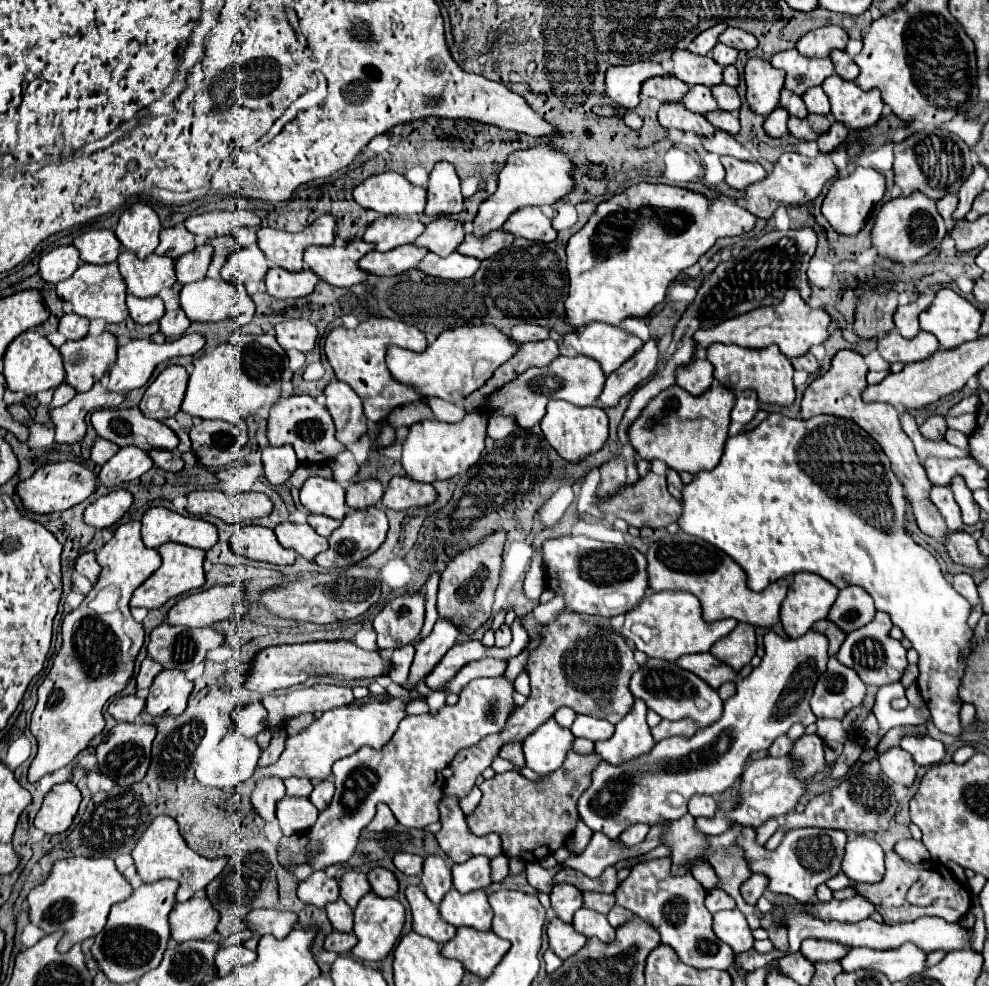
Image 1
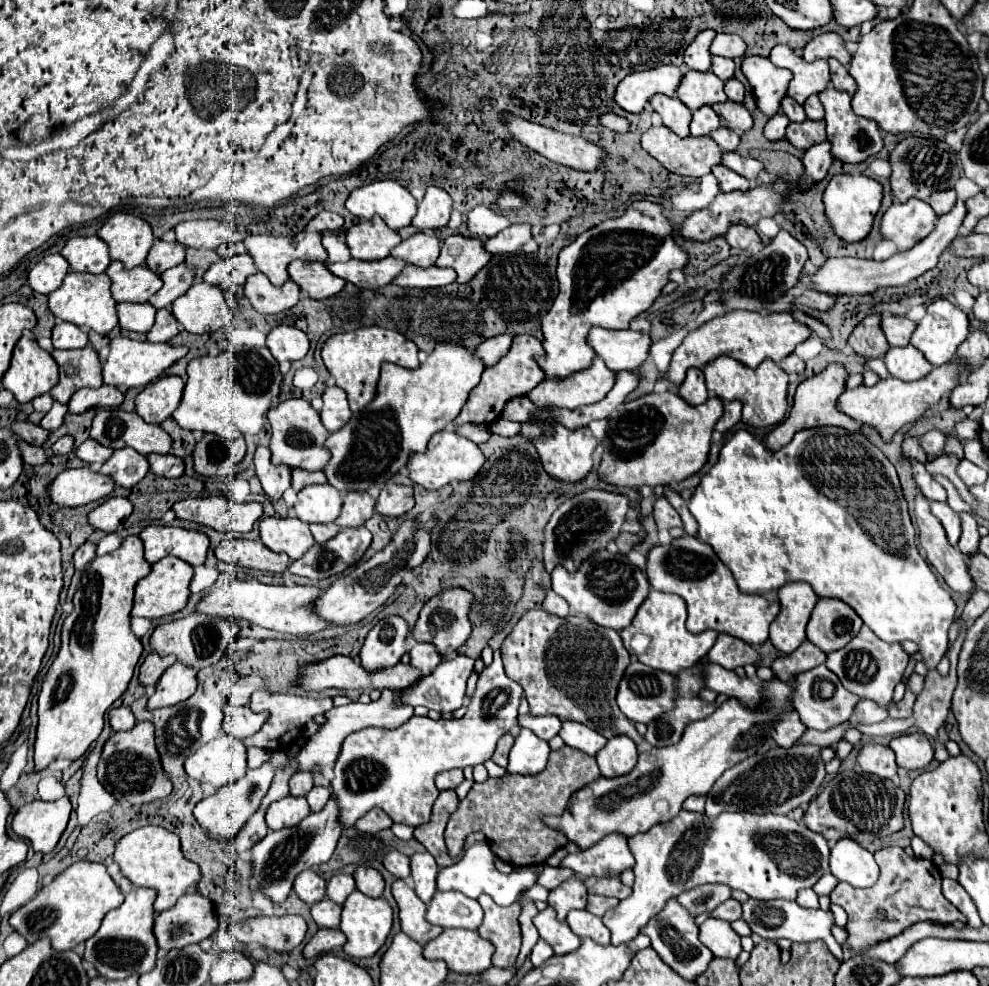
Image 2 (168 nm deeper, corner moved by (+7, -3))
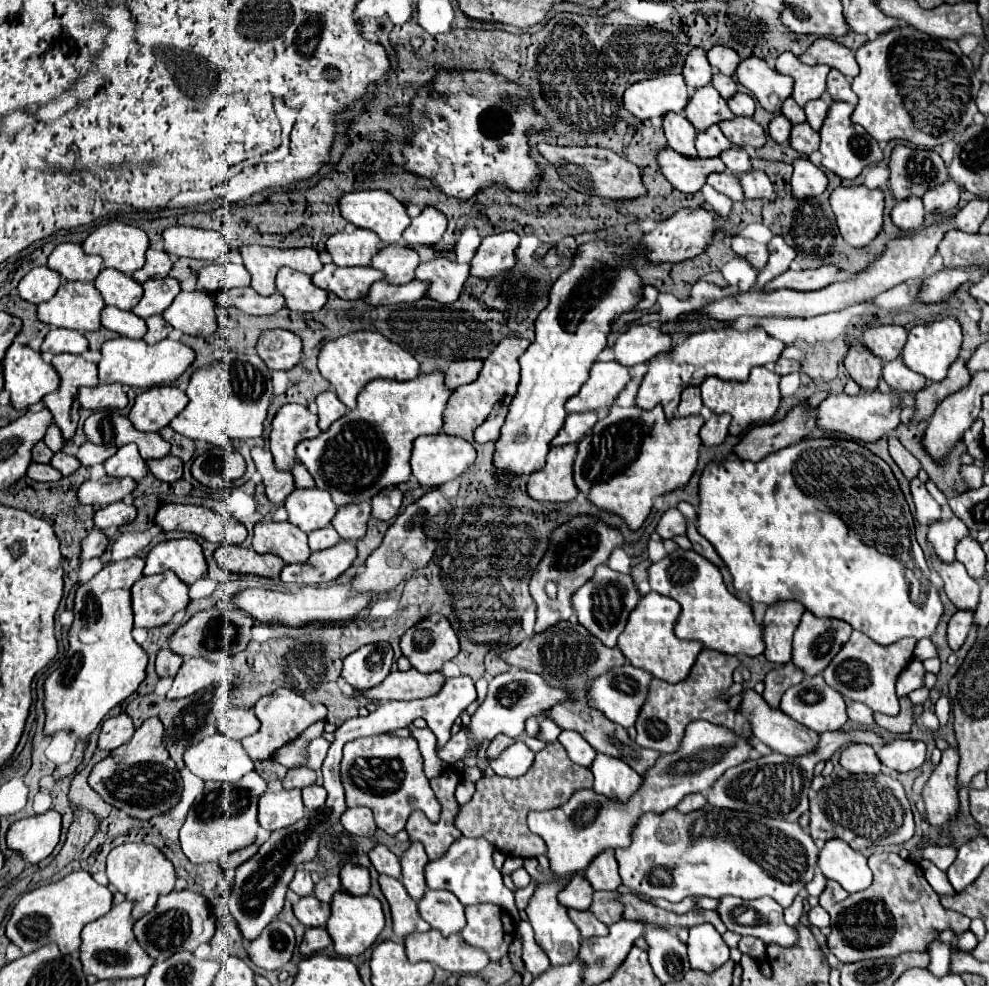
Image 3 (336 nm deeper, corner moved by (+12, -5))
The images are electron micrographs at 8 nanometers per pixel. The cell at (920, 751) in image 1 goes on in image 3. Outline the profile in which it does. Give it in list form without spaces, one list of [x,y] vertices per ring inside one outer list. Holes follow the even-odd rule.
[[[895,739],[877,749],[881,763],[895,771],[913,771],[925,763],[925,743],[911,739]]]

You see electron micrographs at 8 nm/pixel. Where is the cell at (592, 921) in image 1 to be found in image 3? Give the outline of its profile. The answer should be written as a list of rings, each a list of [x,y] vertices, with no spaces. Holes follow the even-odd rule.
[[[569,909],[569,917],[571,921],[579,927],[581,937],[597,937],[597,935],[605,935],[607,933],[607,925],[601,923],[589,909],[587,911],[579,911],[579,909]]]

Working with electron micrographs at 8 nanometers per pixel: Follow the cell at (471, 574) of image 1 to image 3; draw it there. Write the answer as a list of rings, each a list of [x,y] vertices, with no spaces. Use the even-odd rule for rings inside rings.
[[[431,615],[405,631],[401,637],[401,651],[413,669],[433,673],[441,671],[443,663],[459,653],[459,639],[445,617]]]

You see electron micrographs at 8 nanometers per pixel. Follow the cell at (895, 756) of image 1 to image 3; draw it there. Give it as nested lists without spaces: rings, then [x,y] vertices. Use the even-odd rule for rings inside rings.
[[[853,743],[853,745],[845,747],[841,751],[839,765],[851,774],[877,775],[879,769],[881,769],[881,761],[875,755],[873,747],[871,745],[861,745],[861,743]]]

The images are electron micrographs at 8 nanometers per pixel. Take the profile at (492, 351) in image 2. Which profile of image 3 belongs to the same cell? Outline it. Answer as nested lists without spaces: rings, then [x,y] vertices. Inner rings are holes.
[[[463,359],[463,361],[451,363],[449,369],[445,371],[445,387],[455,391],[459,385],[471,383],[479,375],[481,363],[483,361],[479,361],[479,359]]]

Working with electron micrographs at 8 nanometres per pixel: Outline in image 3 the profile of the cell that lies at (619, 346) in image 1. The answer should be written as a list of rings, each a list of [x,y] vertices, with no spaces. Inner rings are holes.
[[[633,325],[617,339],[613,353],[621,365],[631,367],[637,363],[647,363],[651,357],[659,353],[669,353],[671,349],[673,339],[669,333],[663,333],[649,325]]]

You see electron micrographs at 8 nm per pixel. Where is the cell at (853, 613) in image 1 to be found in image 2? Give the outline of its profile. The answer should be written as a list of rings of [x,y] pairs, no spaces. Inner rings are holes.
[[[820,599],[806,627],[806,637],[830,653],[844,647],[862,625],[856,611],[842,599]]]

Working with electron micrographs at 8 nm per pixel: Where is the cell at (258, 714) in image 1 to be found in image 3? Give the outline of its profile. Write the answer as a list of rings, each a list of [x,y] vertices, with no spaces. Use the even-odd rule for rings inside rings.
[[[231,707],[221,719],[219,719],[219,731],[231,739],[241,741],[243,737],[257,733],[259,719],[255,717],[253,709],[239,709]]]

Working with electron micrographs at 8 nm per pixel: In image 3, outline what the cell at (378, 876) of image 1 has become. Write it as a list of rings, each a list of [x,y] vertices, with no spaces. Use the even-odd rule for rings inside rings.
[[[343,865],[339,879],[341,887],[351,895],[365,895],[369,891],[369,871],[361,865]]]

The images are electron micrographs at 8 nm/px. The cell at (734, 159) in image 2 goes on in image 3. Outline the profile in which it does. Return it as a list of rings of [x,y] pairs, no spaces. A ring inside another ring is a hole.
[[[751,171],[745,173],[741,179],[741,187],[745,191],[747,199],[765,199],[765,201],[775,201],[775,191],[769,181],[769,177],[763,171]]]

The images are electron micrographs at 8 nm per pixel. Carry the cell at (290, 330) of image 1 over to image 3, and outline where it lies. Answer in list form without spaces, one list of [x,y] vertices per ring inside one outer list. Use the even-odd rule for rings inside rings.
[[[283,329],[263,331],[255,345],[259,357],[265,361],[269,369],[293,369],[301,359],[301,339]]]

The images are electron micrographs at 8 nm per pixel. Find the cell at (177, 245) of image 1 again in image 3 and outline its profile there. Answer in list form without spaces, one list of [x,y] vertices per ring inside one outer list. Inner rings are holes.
[[[149,249],[147,251],[147,261],[145,265],[133,273],[133,279],[137,283],[145,283],[147,279],[155,279],[155,277],[167,277],[169,271],[171,271],[171,257],[165,253],[165,251],[155,251],[155,249]]]

